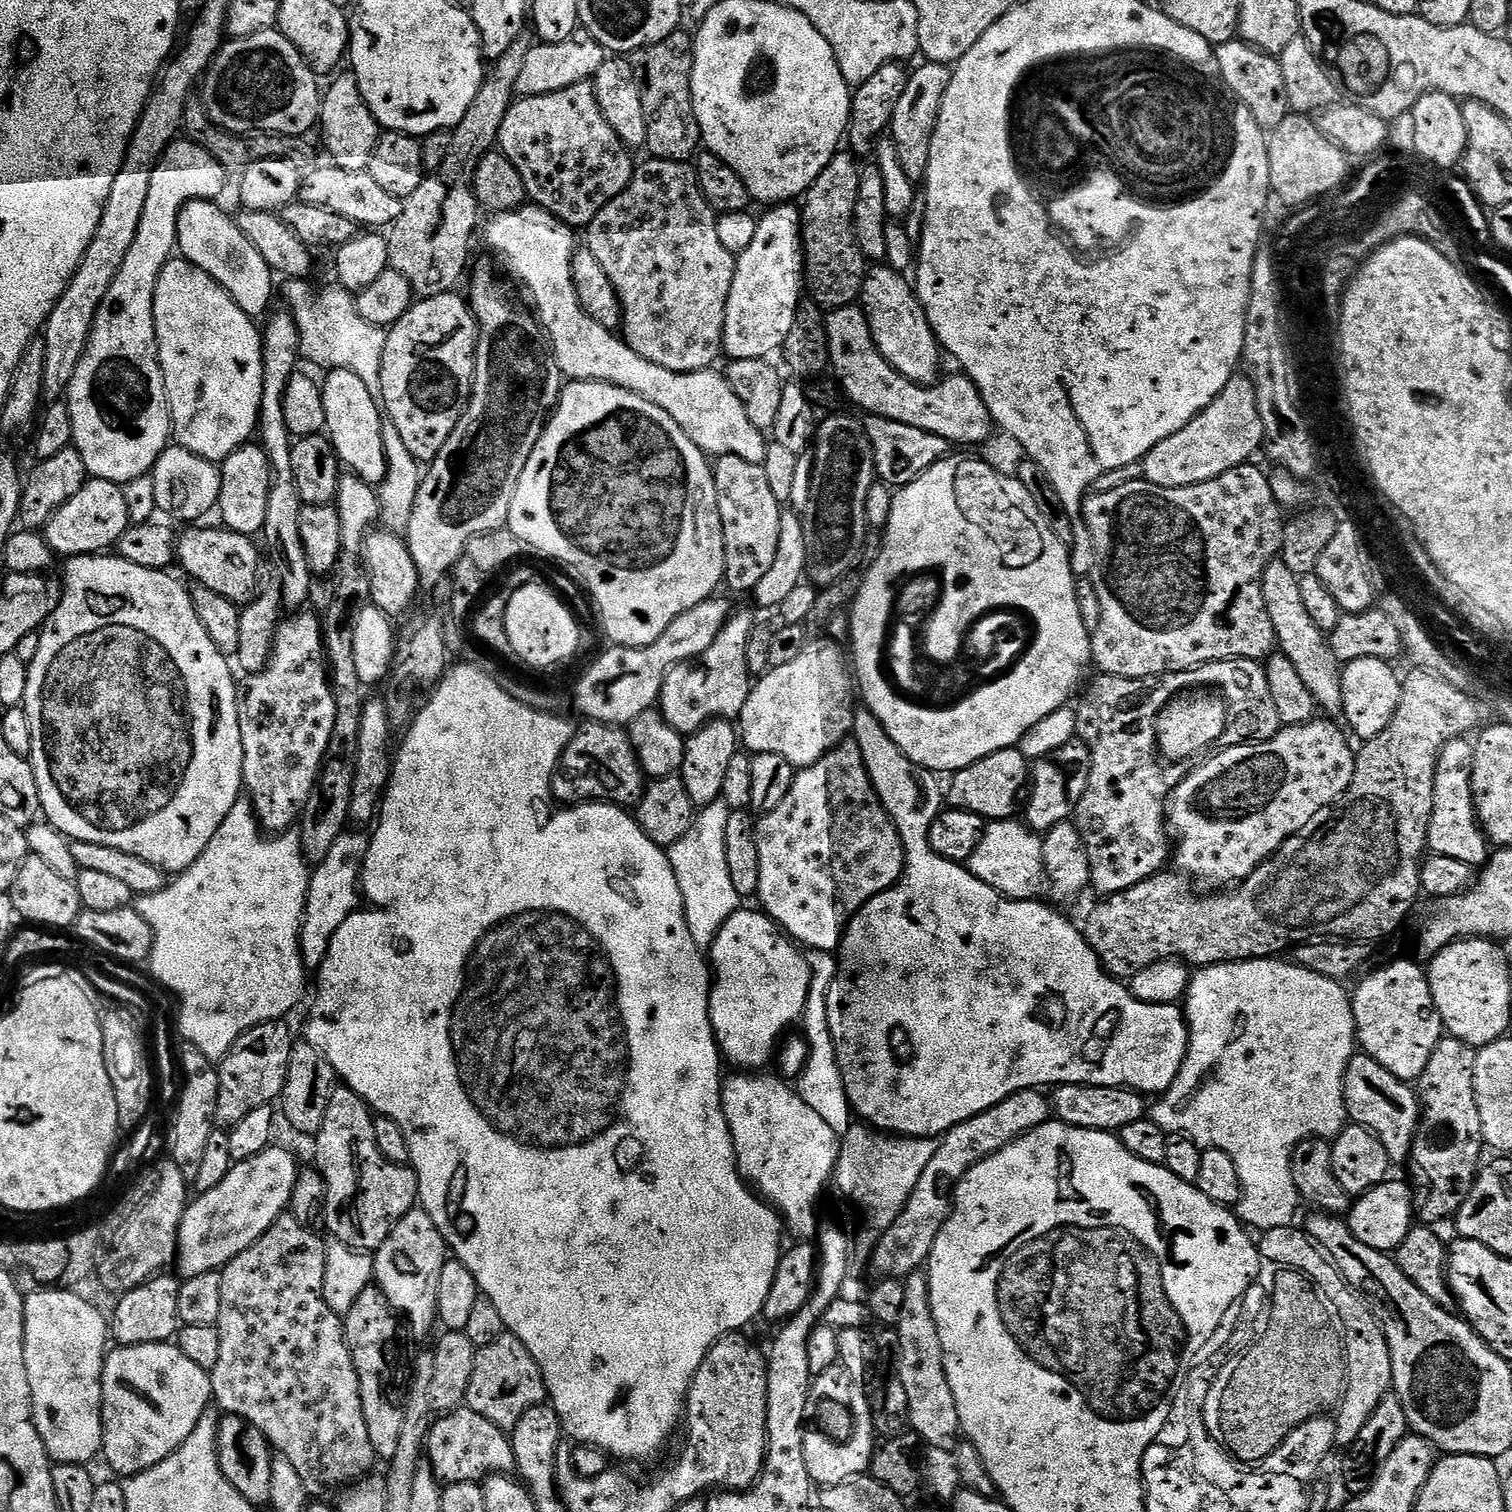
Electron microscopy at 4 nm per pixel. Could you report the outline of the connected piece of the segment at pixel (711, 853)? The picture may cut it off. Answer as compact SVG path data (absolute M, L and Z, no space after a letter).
M722 798L715 800L713 804L707 804L697 811L690 830L686 830L686 834L682 834L682 838L678 838L678 842L674 842L672 847L667 849L674 878L678 878L678 890L682 890L682 902L686 914L686 926L690 926L690 938L694 938L694 942L701 950L711 949L718 930L722 930L725 922L742 908L742 898L738 890L734 890L734 882L730 882L730 870L726 866L726 822L732 811L733 809L728 808Z

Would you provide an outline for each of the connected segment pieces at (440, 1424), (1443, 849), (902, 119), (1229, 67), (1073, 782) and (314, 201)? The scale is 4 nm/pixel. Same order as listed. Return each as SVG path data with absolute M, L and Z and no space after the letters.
M466 1406L433 1419L432 1429L428 1431L426 1464L444 1486L458 1482L483 1482L490 1476L516 1472L509 1433L494 1426L494 1422L486 1422L482 1414L474 1414L474 1410Z
M1468 738L1451 740L1442 746L1434 774L1434 810L1430 814L1428 848L1437 856L1458 858L1458 862L1483 866L1490 859L1490 841L1480 829L1472 801L1473 747L1473 741Z
M921 63L921 68L912 68L906 91L898 98L898 106L894 109L890 125L890 139L898 150L898 162L902 162L902 170L906 178L920 182L927 177L930 166L930 142L934 138L934 130L938 126L938 114L942 110L942 98L946 98L946 90L952 81L952 68L946 64Z
M1235 38L1224 44L1215 45L1214 64L1225 89L1239 103L1244 104L1246 110L1250 110L1250 114L1254 114L1254 122L1258 122L1260 128L1274 129L1278 126L1278 122L1282 122L1282 118L1290 114L1282 66L1277 57L1267 56L1243 40Z
M1079 738L1058 746L1058 750L1044 752L1030 768L1030 787L1027 789L1028 805L1023 805L1022 816L1027 827L1037 834L1043 834L1054 826L1073 819L1082 794L1086 794L1086 782L1090 782L1090 750Z
M335 166L320 168L303 177L299 199L310 206L322 206L334 214L342 214L342 218L350 218L364 230L384 230L391 226L402 214L404 201L394 198L370 174L358 170L342 170Z

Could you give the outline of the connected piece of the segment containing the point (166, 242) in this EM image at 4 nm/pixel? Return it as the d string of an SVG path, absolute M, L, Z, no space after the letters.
M187 138L173 140L171 147L156 163L146 206L138 222L138 234L134 234L134 243L122 261L118 278L114 278L114 286L110 286L110 290L106 290L106 298L102 298L82 362L78 362L78 370L74 370L74 378L68 387L66 403L70 410L72 442L78 454L82 454L82 462L86 462L89 477L123 486L134 478L147 476L173 439L172 412L168 409L168 395L156 349L154 290L162 270L177 251L176 235L181 210L195 200L219 201L219 196L228 188L228 176L229 169L224 168L210 150Z

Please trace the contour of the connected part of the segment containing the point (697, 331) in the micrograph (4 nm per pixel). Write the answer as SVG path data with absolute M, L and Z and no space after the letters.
M648 158L645 161L641 168L639 165L633 171L632 181L626 186L626 190L622 190L622 194L618 194L618 198L614 198L606 206L602 206L602 210L598 210L598 214L589 222L586 229L586 235L588 235L586 246L590 250L590 254L594 254L594 258L598 258L602 270L606 270L610 282L614 282L614 290L618 294L624 315L622 339L630 346L630 350L634 350L634 354L646 358L646 362L654 362L654 366L662 366L666 370L703 372L711 369L715 365L712 363L718 358L721 359L722 356L726 302L730 298L730 286L734 282L736 256L730 250L726 250L726 246L722 246L722 242L718 238L718 226L716 225L718 213L708 205L702 194L695 167L688 162L679 164L673 160Z

